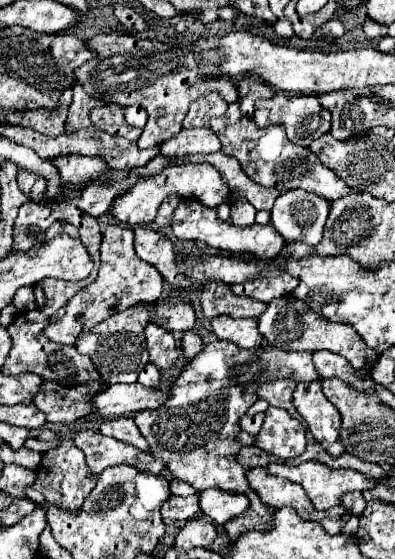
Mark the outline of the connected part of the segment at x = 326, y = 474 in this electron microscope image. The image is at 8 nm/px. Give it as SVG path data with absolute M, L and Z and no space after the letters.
M305 462L305 464L299 464L299 466L269 464L269 472L275 474L275 476L281 476L281 478L287 478L291 482L301 484L317 510L329 510L333 506L339 506L343 494L347 494L351 490L369 490L369 488L375 488L375 484L377 484L377 480L367 478L365 474L361 474L357 470L351 470L351 468L329 468L329 466L319 464L319 462Z

